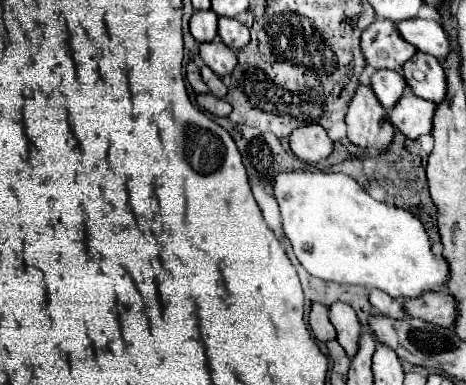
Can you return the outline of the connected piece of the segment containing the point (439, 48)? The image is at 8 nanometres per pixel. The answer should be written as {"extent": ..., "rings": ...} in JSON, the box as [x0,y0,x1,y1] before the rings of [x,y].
{"extent":[396,19,450,61],"rings":[[[406,19],[406,21],[398,21],[396,29],[404,41],[414,45],[418,51],[434,55],[440,61],[450,51],[450,41],[438,21]]]}

